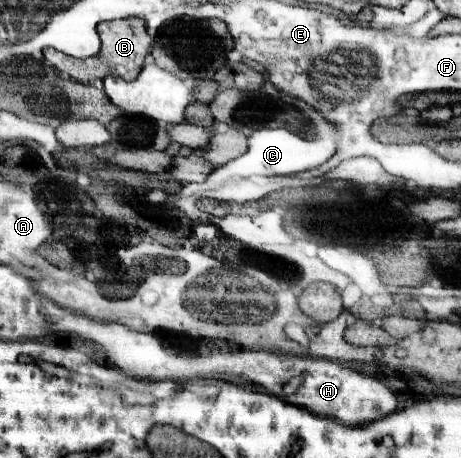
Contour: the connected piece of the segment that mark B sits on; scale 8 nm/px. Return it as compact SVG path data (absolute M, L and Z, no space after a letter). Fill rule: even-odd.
M123 18L123 20L111 20L111 22L101 22L97 26L99 36L101 36L101 50L93 58L87 60L75 60L71 56L65 56L63 52L57 52L53 48L45 48L43 56L45 60L55 66L63 76L75 78L81 82L93 82L97 78L105 76L121 76L125 80L135 80L143 68L143 60L151 50L151 38L147 34L145 22L141 18Z

